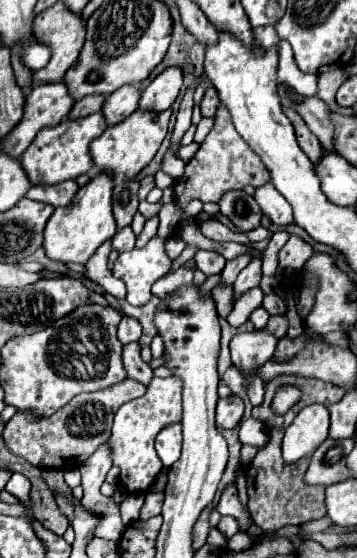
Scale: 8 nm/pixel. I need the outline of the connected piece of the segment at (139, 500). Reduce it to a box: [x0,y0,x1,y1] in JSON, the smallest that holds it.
[121,494,145,524]

